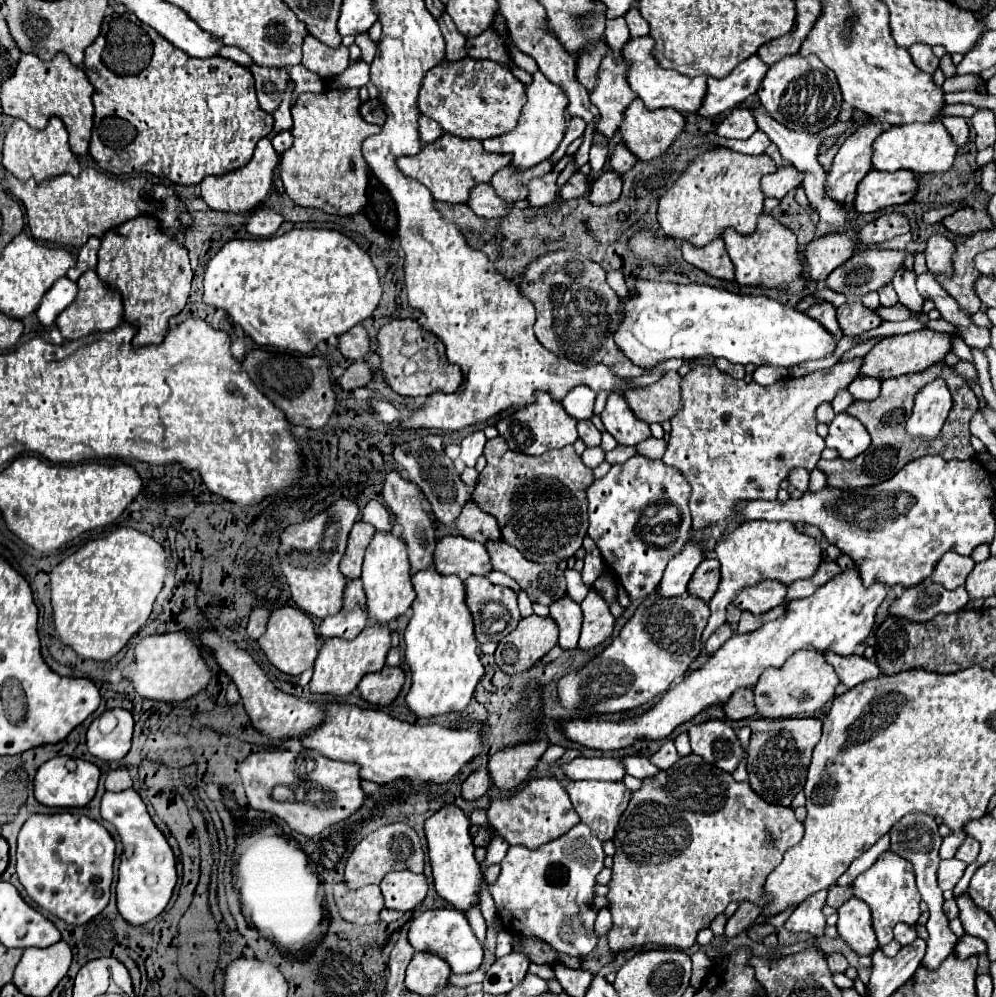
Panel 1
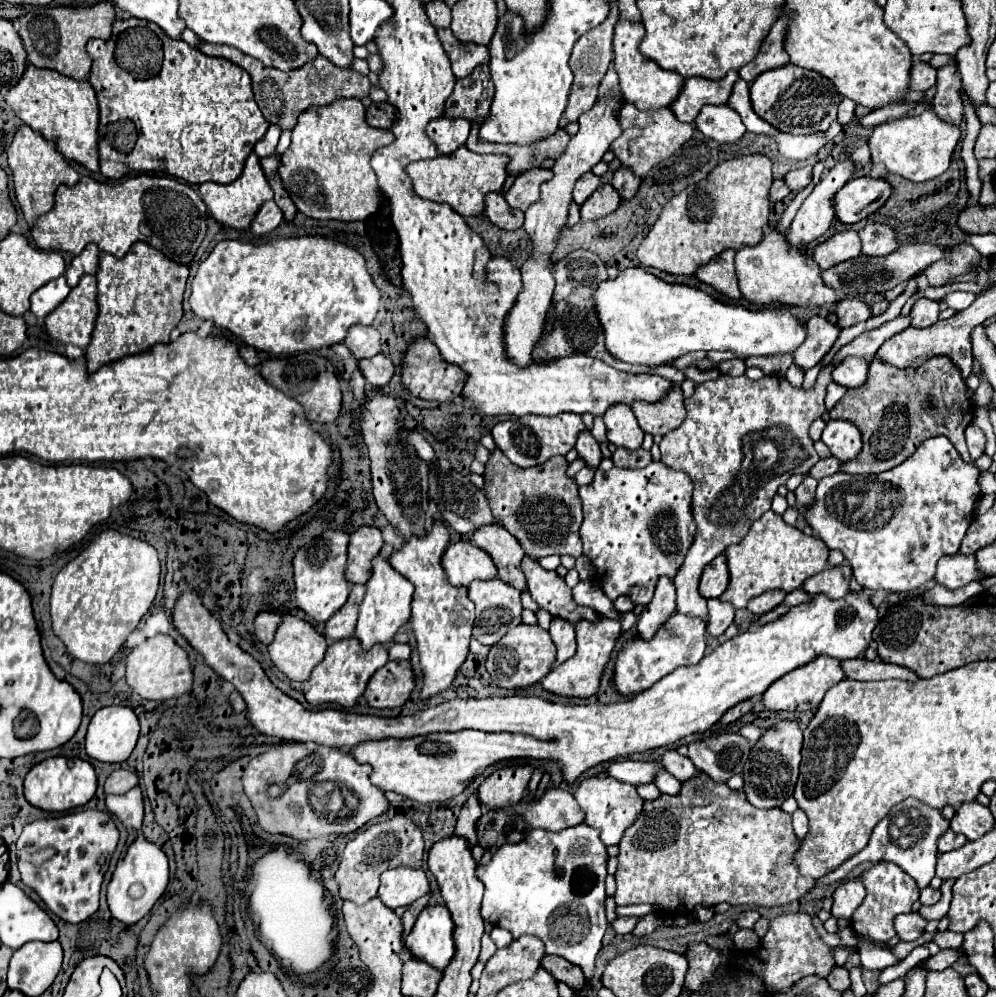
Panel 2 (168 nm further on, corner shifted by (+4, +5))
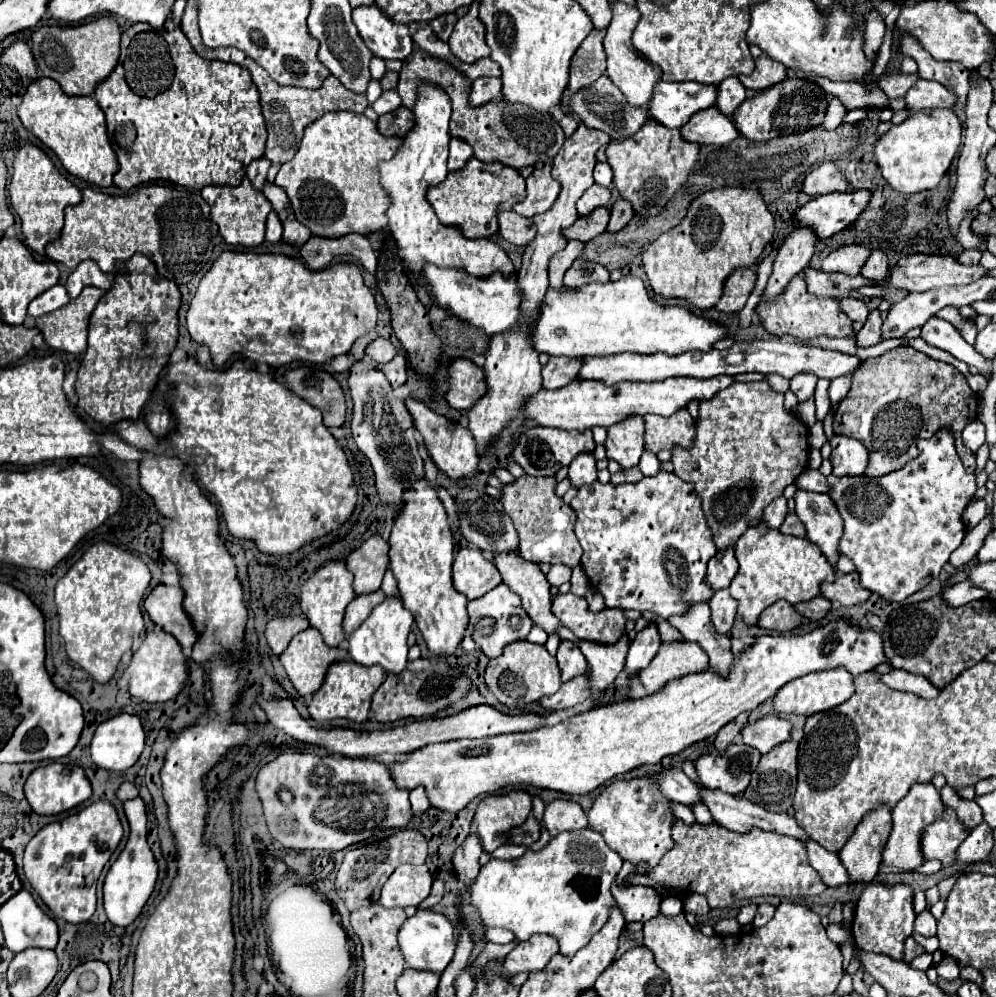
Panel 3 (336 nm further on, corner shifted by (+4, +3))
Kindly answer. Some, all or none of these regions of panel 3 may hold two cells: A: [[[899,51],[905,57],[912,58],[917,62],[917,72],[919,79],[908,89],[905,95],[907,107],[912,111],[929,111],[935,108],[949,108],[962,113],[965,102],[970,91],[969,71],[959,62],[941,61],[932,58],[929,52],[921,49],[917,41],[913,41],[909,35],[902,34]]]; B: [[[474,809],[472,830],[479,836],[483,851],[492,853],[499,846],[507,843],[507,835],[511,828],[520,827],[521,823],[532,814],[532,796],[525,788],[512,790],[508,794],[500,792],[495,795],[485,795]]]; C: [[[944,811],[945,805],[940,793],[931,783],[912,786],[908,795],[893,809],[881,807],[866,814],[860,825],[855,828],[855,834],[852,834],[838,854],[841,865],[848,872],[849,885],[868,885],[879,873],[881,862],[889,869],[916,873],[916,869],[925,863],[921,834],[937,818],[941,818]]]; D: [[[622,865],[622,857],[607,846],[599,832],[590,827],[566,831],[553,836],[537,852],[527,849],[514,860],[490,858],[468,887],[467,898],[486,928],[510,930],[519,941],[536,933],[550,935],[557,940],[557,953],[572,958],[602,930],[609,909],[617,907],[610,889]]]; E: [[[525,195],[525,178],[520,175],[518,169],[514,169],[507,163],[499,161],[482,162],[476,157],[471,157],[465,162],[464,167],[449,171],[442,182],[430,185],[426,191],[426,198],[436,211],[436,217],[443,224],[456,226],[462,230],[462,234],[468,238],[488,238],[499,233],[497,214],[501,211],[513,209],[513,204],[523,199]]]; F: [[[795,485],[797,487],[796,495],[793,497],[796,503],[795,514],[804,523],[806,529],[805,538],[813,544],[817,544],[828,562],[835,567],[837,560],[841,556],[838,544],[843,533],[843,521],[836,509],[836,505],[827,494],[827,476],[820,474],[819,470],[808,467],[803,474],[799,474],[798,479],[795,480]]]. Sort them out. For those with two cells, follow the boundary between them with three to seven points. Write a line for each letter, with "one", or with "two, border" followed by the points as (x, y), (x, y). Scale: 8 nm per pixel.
A: two, border (919, 77), (937, 80), (942, 83), (956, 97), (953, 108)
B: one
C: two, border (892, 809), (890, 813), (890, 829), (880, 848), (881, 861)
D: one
E: one
F: two, border (797, 489), (808, 489), (810, 491), (826, 493)

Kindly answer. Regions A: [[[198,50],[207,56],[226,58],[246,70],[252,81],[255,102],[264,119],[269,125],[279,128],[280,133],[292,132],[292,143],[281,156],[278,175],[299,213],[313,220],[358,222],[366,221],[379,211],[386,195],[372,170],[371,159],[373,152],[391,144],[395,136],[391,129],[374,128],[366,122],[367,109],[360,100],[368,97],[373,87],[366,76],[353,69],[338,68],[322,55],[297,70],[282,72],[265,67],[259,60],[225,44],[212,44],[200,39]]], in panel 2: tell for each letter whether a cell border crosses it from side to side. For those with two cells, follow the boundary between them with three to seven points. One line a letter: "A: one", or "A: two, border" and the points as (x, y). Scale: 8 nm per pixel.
A: two, border (359, 100), (344, 97), (326, 105), (311, 106), (296, 120), (292, 131)

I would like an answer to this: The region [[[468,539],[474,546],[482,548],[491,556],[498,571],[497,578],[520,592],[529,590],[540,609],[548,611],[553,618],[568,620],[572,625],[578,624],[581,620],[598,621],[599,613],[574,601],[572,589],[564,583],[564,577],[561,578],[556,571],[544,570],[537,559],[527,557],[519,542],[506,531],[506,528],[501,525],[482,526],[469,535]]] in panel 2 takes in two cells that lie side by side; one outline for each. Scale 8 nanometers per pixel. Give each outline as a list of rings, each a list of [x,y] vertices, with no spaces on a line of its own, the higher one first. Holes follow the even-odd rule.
[[[501,525],[482,526],[469,535],[468,539],[491,556],[498,571],[497,578],[520,592],[529,590],[526,575],[521,567],[527,554],[506,528]]]
[[[524,558],[521,563],[526,575],[528,589],[540,609],[548,611],[553,618],[568,620],[572,625],[581,620],[598,621],[599,613],[589,606],[574,601],[572,589],[564,583],[556,571],[544,570],[537,559]]]

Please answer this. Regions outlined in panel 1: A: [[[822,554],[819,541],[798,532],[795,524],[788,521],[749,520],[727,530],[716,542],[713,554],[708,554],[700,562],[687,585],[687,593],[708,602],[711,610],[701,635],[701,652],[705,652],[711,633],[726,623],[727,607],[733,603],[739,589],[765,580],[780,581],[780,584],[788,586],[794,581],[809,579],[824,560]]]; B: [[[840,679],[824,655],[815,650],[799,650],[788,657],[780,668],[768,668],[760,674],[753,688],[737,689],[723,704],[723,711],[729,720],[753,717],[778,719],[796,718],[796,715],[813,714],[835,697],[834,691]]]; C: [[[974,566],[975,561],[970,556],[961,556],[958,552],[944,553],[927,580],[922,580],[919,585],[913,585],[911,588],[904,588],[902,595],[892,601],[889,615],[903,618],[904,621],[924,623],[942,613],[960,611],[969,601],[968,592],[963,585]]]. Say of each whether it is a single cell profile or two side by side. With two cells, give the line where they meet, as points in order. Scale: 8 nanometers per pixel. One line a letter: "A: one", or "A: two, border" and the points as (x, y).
A: two, border (713, 554), (720, 566), (720, 580), (708, 602)
B: two, border (753, 688), (752, 698), (758, 716)
C: two, border (928, 578), (948, 589), (962, 586)

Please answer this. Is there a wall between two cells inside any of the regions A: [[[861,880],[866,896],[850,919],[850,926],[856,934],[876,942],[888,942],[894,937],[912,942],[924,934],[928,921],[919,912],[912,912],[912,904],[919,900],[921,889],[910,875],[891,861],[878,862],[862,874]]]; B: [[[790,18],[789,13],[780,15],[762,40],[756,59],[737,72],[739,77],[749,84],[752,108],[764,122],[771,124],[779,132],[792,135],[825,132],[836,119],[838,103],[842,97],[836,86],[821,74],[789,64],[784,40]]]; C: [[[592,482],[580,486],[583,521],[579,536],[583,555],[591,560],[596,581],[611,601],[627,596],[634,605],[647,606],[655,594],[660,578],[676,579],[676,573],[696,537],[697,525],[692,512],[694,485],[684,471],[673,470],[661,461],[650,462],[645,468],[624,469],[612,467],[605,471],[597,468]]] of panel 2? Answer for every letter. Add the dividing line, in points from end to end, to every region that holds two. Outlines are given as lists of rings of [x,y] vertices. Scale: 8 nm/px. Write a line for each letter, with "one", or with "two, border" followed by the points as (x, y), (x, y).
A: two, border (911, 912), (900, 913), (893, 920), (897, 936)
B: two, border (788, 63), (767, 69), (751, 85)
C: one

